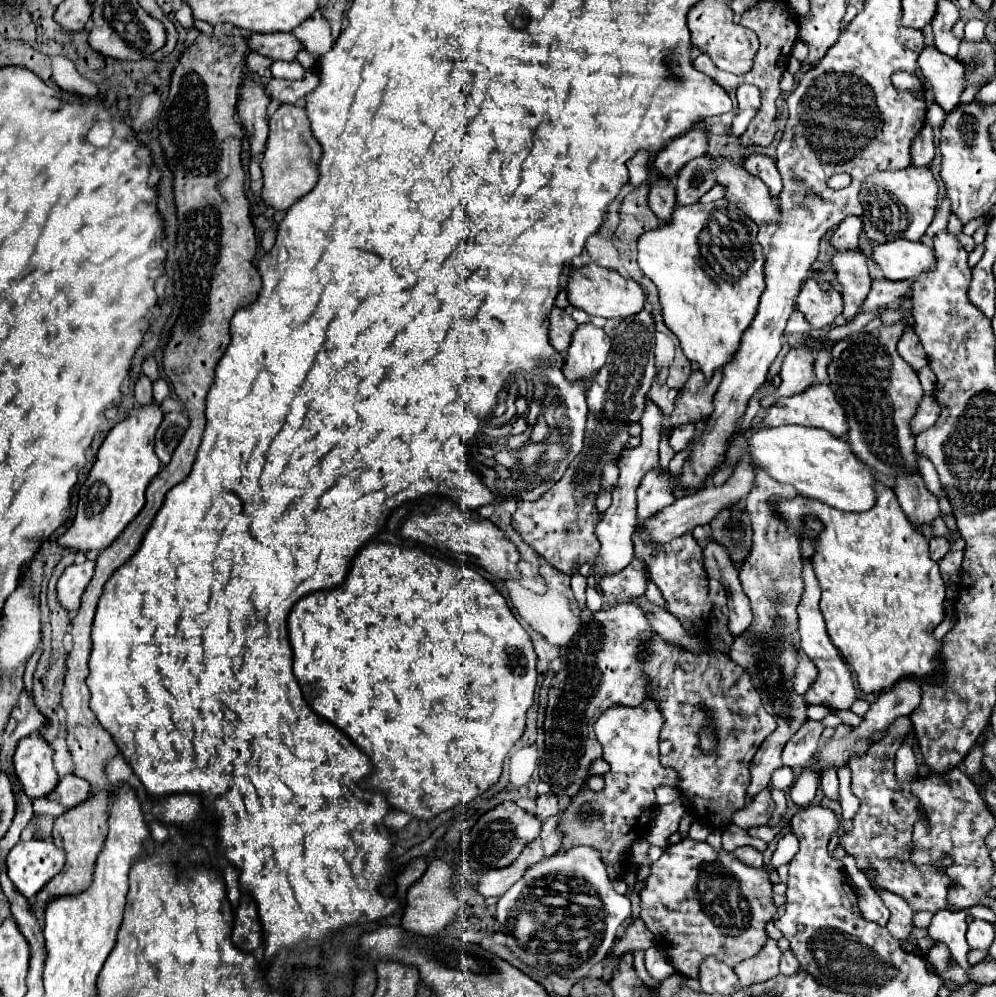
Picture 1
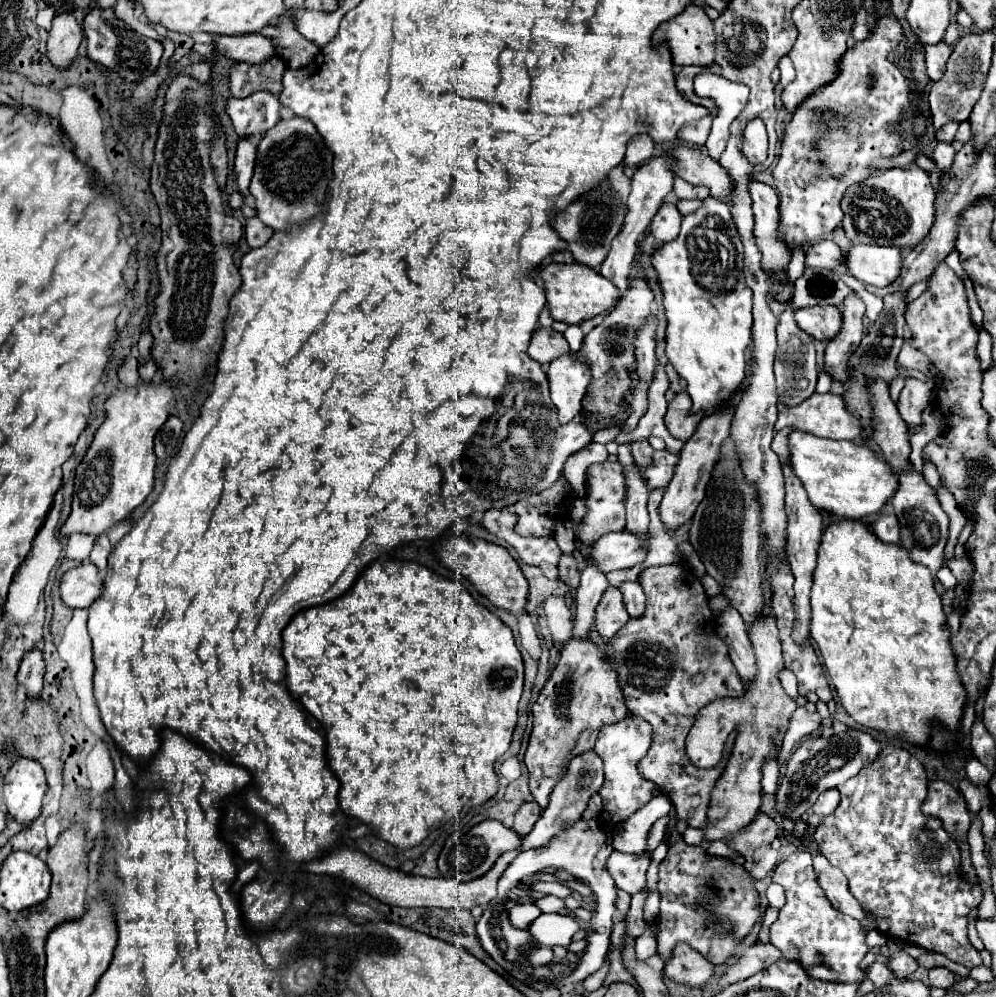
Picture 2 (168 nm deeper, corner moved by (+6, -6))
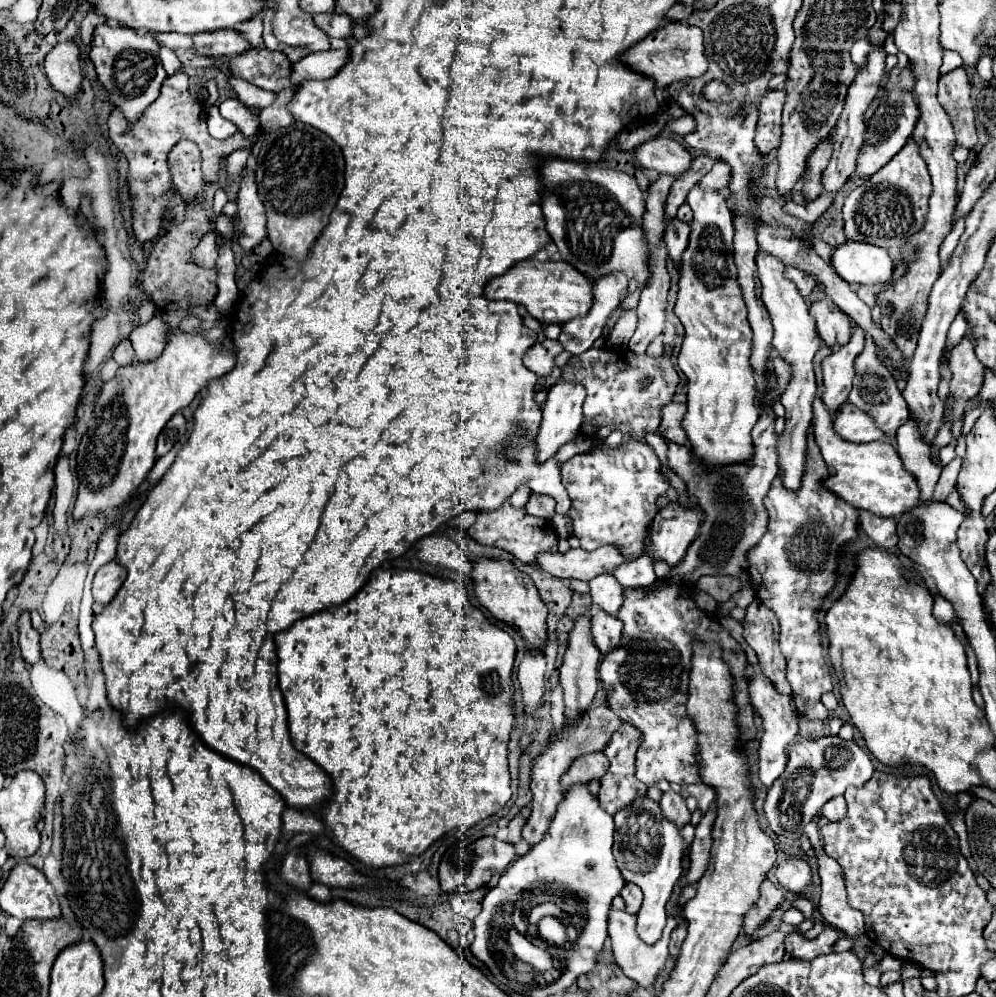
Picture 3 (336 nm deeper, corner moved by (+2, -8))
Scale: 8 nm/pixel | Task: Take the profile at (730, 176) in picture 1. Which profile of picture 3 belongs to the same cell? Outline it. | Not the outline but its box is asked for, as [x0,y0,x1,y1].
[636,137,692,177]

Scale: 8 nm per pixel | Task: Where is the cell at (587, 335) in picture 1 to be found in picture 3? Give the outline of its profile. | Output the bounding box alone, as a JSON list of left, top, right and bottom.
[536,381,586,461]

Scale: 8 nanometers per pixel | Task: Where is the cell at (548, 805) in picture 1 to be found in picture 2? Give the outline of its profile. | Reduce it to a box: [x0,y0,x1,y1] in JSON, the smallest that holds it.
[512,801,542,837]

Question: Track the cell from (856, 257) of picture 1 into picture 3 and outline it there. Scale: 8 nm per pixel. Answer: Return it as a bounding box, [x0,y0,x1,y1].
[822,325,864,415]

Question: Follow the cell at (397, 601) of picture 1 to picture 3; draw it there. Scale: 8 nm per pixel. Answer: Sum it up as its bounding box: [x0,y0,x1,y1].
[276,569,516,867]

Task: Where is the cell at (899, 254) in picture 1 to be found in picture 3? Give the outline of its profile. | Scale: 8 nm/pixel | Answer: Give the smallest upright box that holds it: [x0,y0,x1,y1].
[832,241,894,285]

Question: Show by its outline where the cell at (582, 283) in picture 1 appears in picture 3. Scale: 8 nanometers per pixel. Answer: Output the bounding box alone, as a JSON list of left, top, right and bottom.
[486,259,594,323]

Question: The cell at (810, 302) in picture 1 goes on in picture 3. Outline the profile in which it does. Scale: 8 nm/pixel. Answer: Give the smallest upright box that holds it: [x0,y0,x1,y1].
[810,299,852,347]

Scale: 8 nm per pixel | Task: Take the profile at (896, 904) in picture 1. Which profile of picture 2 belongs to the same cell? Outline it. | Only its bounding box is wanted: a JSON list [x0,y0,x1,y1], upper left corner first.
[888,941,918,981]

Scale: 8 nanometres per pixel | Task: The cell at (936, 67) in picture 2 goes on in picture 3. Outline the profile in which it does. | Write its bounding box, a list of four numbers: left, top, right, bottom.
[938,67,978,149]

